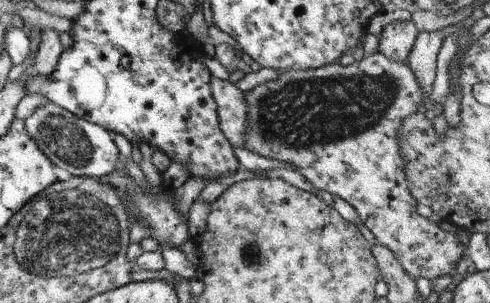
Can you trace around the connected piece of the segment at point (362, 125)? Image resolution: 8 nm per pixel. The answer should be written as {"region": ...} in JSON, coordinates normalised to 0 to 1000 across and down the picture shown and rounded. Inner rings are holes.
{"region":[[[767,172],[704,221],[688,205],[647,228],[569,234],[561,261],[512,290],[498,320],[504,413],[498,488],[573,538],[594,538],[639,624],[667,630],[712,670],[767,802],[802,835],[839,921],[882,924],[924,908],[933,865],[951,855],[961,769],[935,756],[933,789],[922,789],[892,739],[851,710],[851,670],[831,624],[822,578],[827,525],[810,479],[810,426],[827,386],[849,370],[851,347],[863,333],[863,300],[829,208],[794,201],[792,188]]]}

